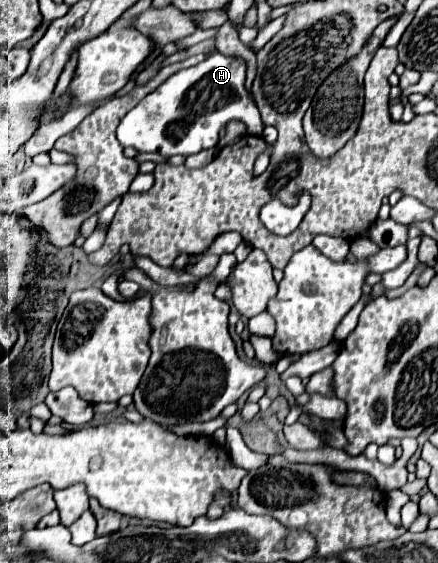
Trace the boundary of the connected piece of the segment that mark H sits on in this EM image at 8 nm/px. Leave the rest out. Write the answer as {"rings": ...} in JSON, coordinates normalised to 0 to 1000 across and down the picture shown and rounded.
{"rings":[[[493,91],[461,112],[388,133],[388,140],[379,140],[356,162],[333,169],[301,197],[283,204],[265,243],[283,261],[306,261],[311,268],[365,272],[374,279],[429,279],[493,261],[502,233],[534,211],[562,218],[571,240],[598,240],[603,218],[557,144],[557,105]]]}

